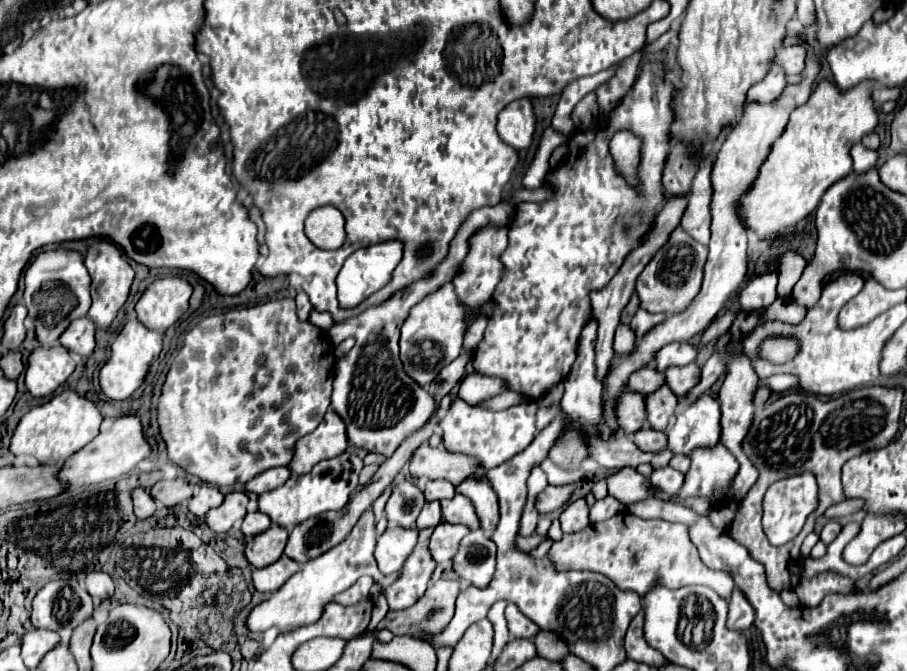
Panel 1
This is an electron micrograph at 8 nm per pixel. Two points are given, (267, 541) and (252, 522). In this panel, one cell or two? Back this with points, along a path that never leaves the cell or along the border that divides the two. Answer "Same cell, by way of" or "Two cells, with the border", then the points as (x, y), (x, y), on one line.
Two cells, with the border (247, 540), (250, 540), (250, 538), (254, 538), (254, 536), (257, 536), (262, 532), (265, 532), (268, 528), (270, 528), (270, 526), (273, 523)

